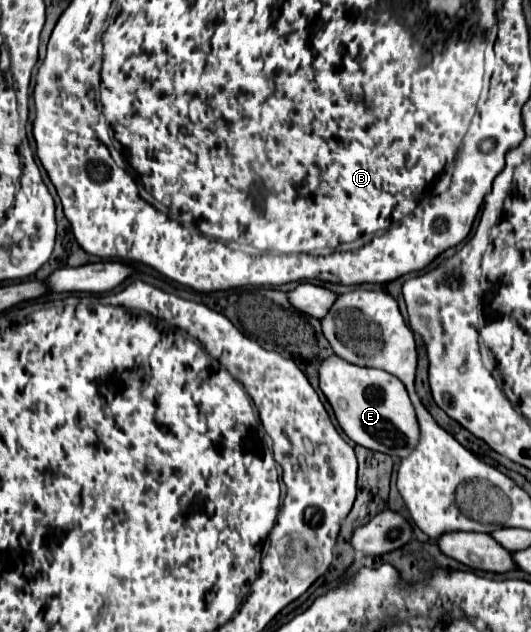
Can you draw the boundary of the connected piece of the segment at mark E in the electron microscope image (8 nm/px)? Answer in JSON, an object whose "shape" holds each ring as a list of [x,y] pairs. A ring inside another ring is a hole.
{"shape":[[[332,354],[320,360],[320,390],[328,398],[340,428],[356,444],[394,458],[408,456],[418,440],[416,414],[404,384],[392,374],[378,368],[364,368]]]}

